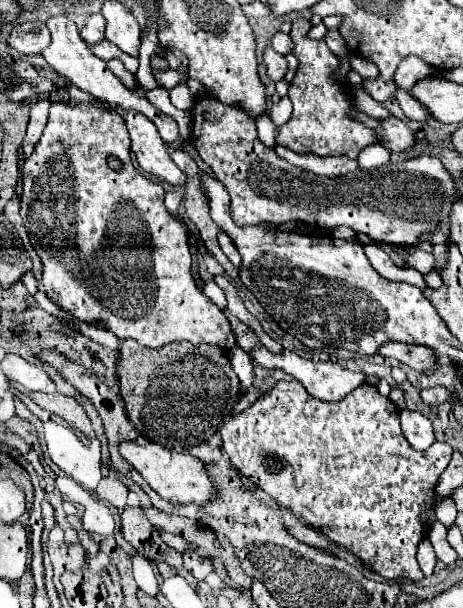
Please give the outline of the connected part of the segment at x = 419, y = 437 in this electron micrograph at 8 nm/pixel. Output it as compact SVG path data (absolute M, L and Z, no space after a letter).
M411 409L399 411L399 417L401 417L403 435L413 445L413 449L421 451L421 449L427 449L427 447L431 447L435 443L433 425L431 425L431 421L427 417L423 417L421 413L411 411Z

